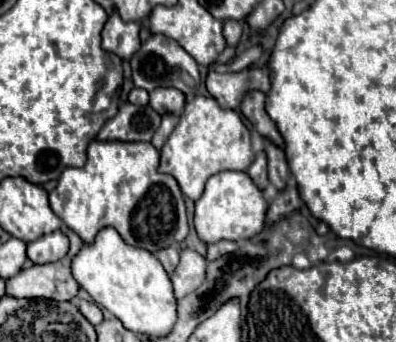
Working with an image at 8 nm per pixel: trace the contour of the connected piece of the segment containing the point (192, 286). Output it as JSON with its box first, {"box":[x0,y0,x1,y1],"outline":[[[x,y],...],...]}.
{"box":[170,248,208,300],"outline":[[[184,248],[180,252],[180,264],[174,270],[174,274],[170,276],[170,280],[174,284],[174,294],[178,300],[184,298],[186,294],[194,292],[204,282],[206,266],[208,266],[208,260],[202,254],[198,254],[196,250]]]}

